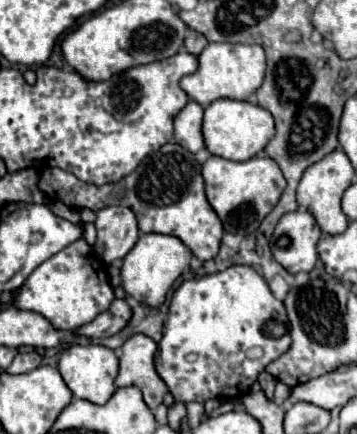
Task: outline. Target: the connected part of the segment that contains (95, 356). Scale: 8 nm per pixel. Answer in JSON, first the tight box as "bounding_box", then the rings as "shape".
{"bounding_box":[58,344,118,404],"shape":[[[72,344],[62,350],[58,370],[76,398],[88,400],[92,404],[106,404],[116,392],[114,378],[118,374],[118,356],[114,350],[98,344]]]}

